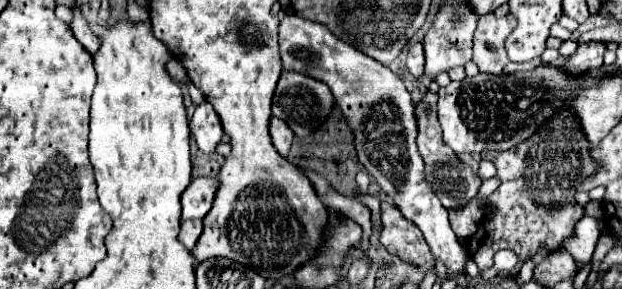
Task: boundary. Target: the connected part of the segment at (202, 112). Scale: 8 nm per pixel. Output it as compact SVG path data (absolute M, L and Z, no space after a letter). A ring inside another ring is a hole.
M207 100L197 106L197 110L189 122L189 128L197 140L199 150L205 154L215 154L215 148L221 142L225 132L221 126L221 118L217 116L215 108Z

